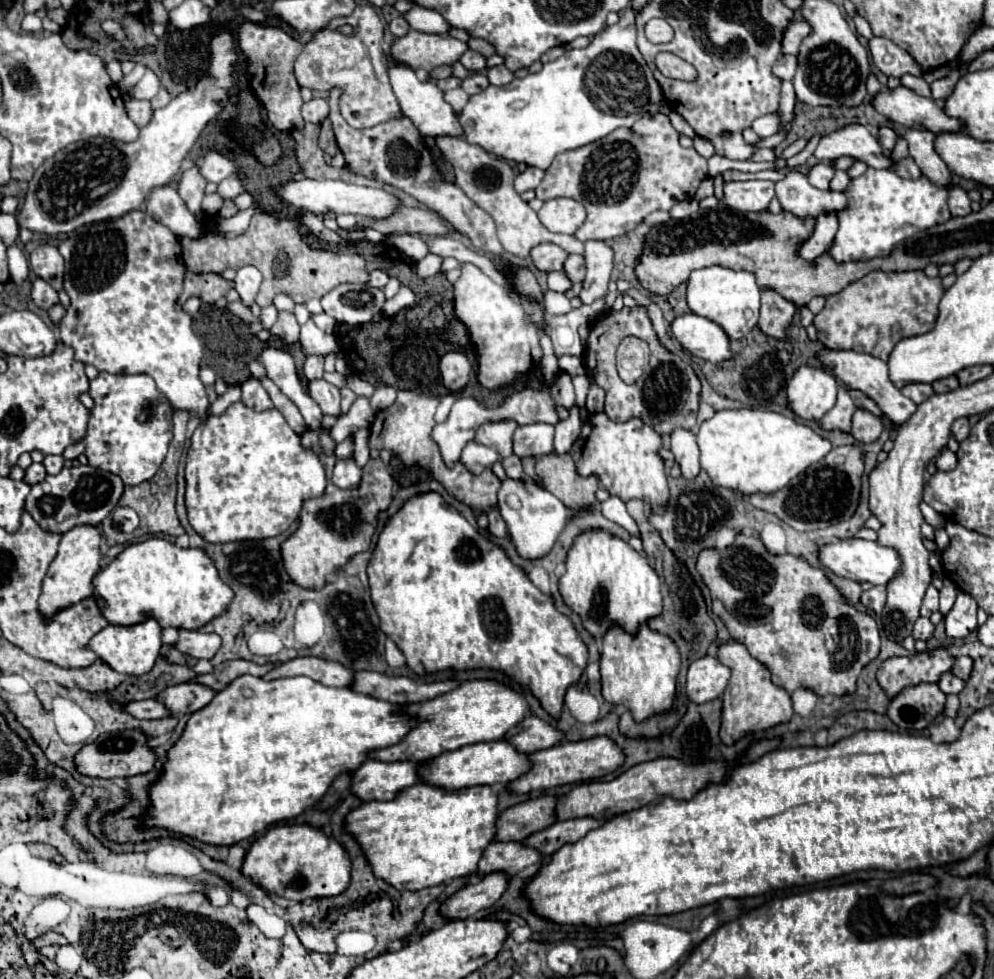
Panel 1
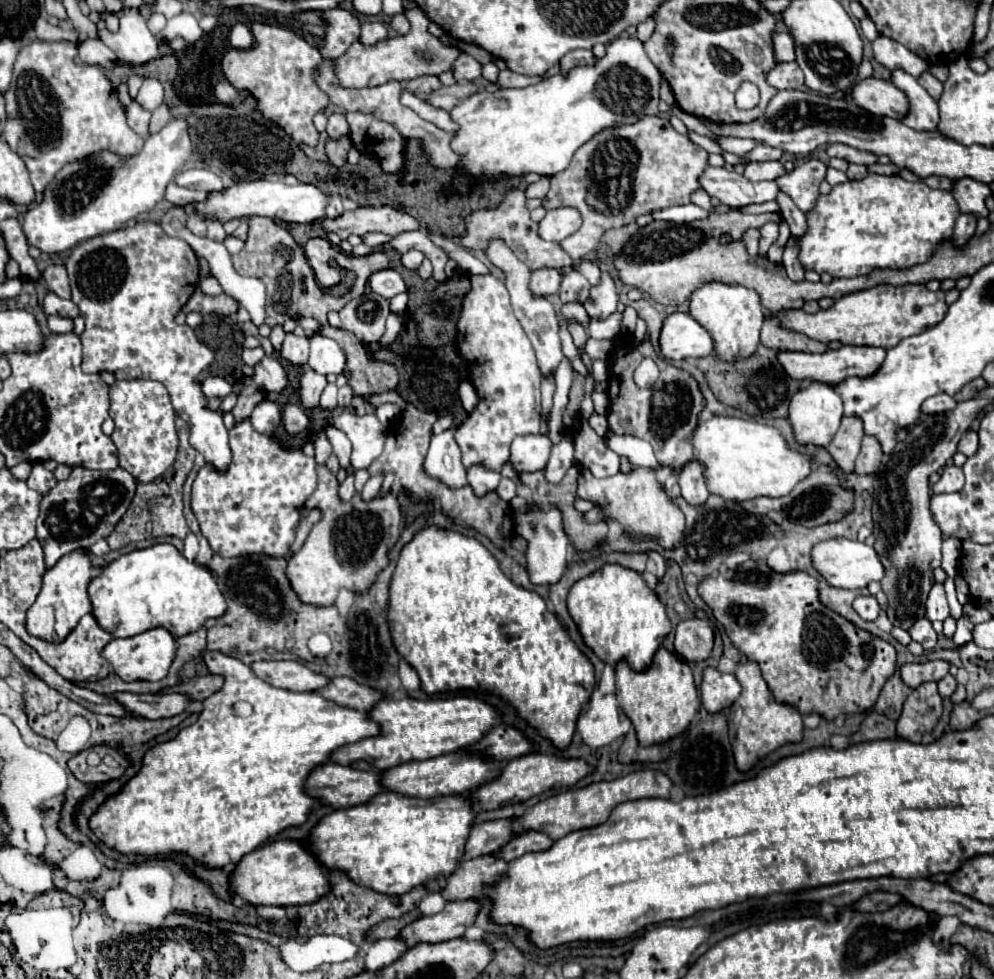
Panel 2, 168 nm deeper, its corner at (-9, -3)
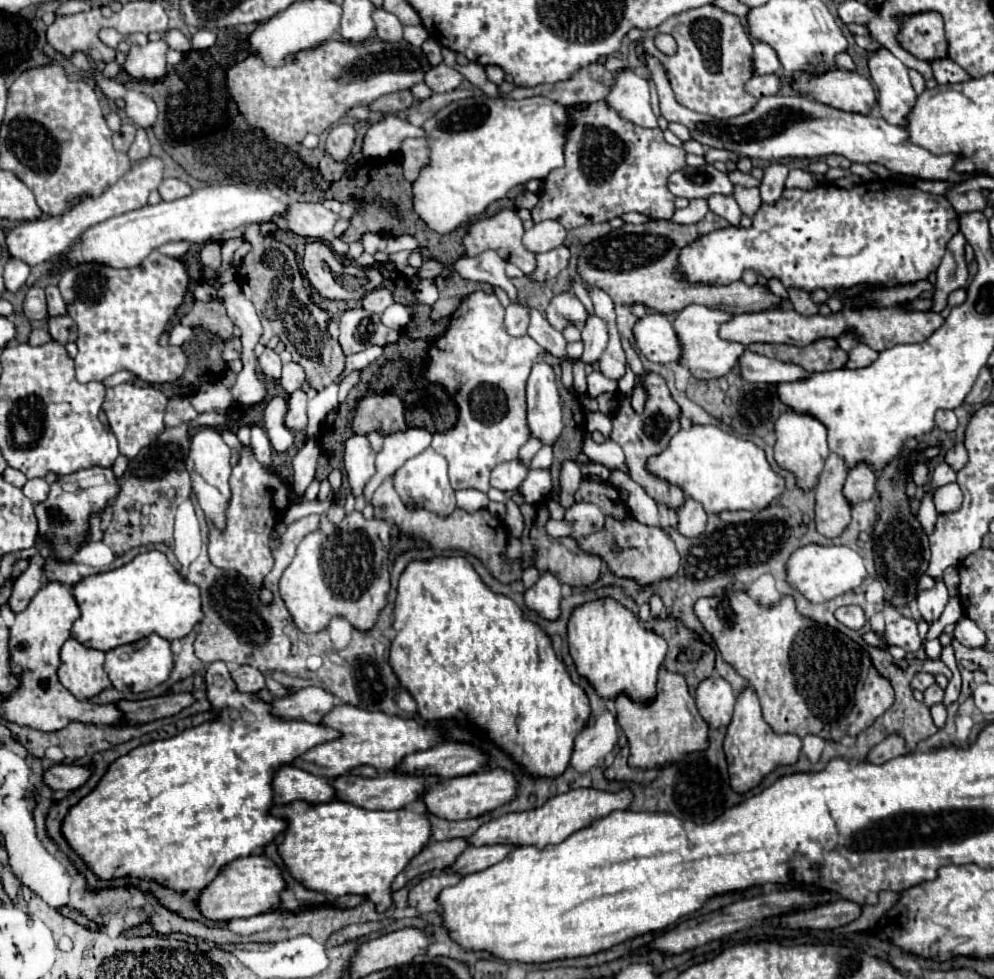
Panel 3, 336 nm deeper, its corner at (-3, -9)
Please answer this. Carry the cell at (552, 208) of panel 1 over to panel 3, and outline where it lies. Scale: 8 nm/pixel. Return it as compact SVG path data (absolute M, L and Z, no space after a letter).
M540 221L524 233L522 243L534 253L544 253L560 247L566 241L566 229L558 221Z

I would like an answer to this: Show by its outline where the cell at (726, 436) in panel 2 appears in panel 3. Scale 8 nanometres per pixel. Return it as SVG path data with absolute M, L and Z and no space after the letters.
M692 425L690 429L680 429L670 439L668 449L648 461L648 469L656 477L682 487L684 495L700 501L706 513L722 513L722 511L736 511L736 509L760 511L768 507L774 499L778 499L784 491L784 477L772 471L770 463L766 461L766 453L754 441L730 433L726 429L720 429L718 425Z

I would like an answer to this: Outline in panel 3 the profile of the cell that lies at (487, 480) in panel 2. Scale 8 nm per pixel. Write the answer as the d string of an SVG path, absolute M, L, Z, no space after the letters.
M460 489L460 491L456 491L456 501L458 501L458 507L468 511L468 513L478 511L478 509L486 509L488 503L490 503L486 493L476 491L476 489Z

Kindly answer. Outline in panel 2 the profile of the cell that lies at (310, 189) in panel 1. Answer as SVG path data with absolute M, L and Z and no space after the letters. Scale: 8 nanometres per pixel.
M252 179L252 181L234 181L230 187L222 191L212 191L204 201L194 201L184 205L186 211L194 209L196 213L204 215L206 219L218 219L220 223L226 223L230 219L244 219L244 217L270 217L280 219L286 223L314 223L316 219L324 217L328 195L324 195L318 187L296 183L286 185L278 179Z

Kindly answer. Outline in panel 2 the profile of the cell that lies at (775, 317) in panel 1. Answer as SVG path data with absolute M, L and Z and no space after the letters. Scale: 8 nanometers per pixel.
M774 319L764 321L762 333L760 333L760 343L764 347L778 349L778 351L804 351L804 353L824 353L824 351L828 351L828 345L814 341L806 335L794 333L790 329L782 329L778 325L778 321L774 321Z

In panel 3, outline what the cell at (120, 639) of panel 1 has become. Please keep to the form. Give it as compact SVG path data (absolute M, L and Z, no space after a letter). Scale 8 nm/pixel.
M148 635L142 641L110 649L106 653L104 671L108 673L112 685L118 691L138 691L140 693L140 691L154 689L156 685L164 683L170 677L172 663L174 663L172 659L174 659L174 653L170 651L170 643L160 635Z

